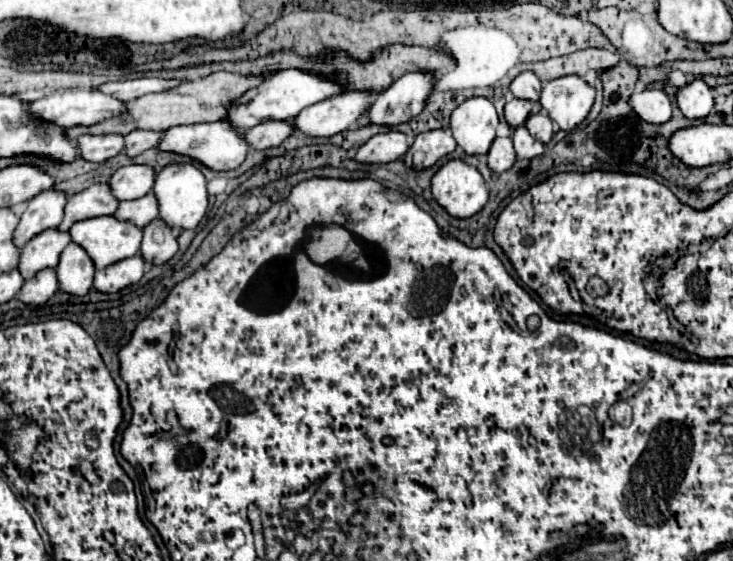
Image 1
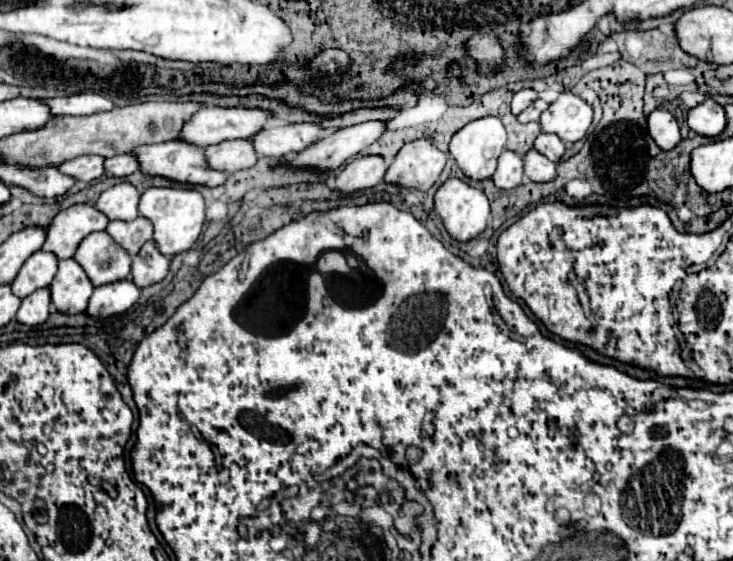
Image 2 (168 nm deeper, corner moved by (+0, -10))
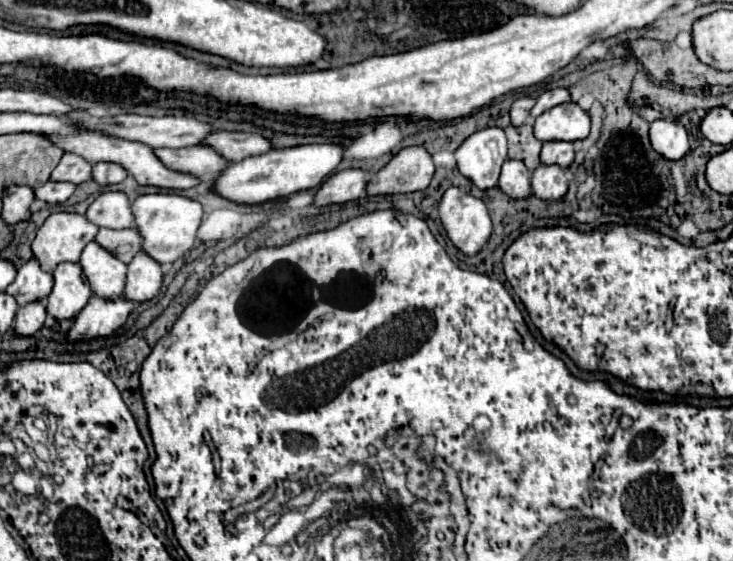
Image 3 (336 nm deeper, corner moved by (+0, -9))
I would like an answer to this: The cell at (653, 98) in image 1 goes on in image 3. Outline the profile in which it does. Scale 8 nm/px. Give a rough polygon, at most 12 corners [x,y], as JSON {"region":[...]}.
{"region":[[654,121],[650,143],[656,153],[678,161],[690,151],[678,121]]}

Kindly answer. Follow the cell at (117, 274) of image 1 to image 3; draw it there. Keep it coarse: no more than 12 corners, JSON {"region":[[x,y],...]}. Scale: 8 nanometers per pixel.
{"region":[[96,295],[76,317],[68,341],[108,337],[132,311],[124,297]]}

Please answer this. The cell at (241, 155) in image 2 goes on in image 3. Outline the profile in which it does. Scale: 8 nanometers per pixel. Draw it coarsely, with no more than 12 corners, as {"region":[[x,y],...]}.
{"region":[[206,145],[154,149],[172,171],[218,175],[224,157]]}

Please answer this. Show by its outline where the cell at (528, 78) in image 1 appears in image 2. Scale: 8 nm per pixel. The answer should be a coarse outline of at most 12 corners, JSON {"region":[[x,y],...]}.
{"region":[[522,88],[512,98],[512,114],[538,100],[536,90]]}

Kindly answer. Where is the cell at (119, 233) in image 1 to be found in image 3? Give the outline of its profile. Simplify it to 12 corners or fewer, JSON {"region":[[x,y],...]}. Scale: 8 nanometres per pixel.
{"region":[[96,241],[78,263],[94,295],[118,299],[126,265]]}

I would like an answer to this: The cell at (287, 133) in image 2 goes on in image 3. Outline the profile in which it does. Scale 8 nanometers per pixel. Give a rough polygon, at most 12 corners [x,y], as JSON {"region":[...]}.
{"region":[[214,131],[202,145],[226,161],[242,161],[272,149],[254,133]]}

